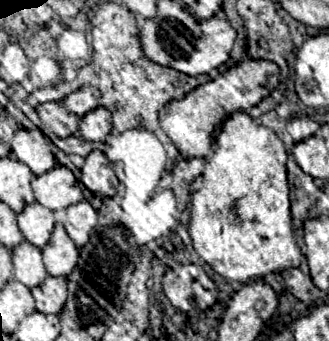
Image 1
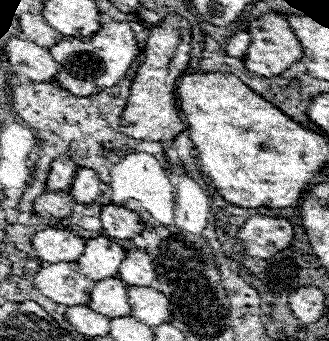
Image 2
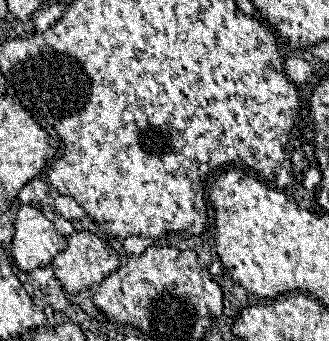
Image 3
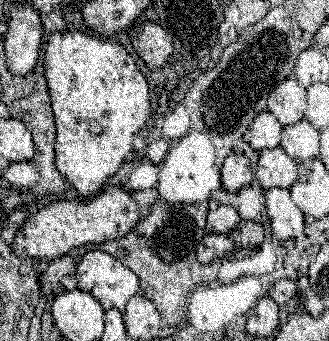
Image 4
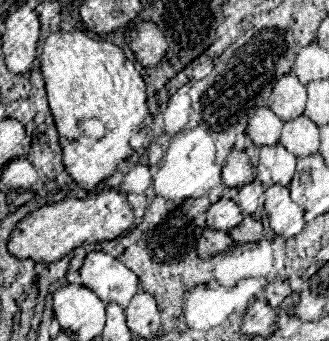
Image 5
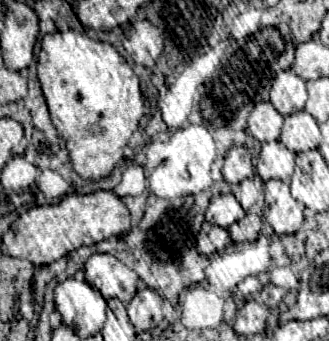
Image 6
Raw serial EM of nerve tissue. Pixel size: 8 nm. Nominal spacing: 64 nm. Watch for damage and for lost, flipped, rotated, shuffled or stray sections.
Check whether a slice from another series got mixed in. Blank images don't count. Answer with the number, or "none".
3

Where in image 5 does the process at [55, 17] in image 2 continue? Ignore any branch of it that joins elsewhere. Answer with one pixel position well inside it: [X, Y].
[80, 313]

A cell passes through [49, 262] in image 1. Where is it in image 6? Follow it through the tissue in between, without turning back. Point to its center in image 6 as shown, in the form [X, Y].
[288, 90]

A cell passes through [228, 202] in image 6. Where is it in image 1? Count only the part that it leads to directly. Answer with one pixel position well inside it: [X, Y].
[93, 126]

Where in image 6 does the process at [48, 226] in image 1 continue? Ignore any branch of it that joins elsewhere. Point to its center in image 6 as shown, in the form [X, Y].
[301, 133]

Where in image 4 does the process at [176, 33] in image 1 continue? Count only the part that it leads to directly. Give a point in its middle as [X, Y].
[112, 284]

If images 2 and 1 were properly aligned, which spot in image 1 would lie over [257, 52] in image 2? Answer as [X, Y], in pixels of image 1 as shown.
[313, 145]

